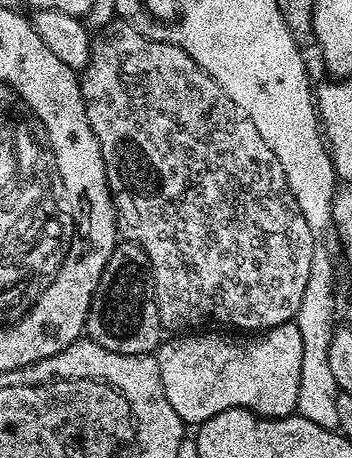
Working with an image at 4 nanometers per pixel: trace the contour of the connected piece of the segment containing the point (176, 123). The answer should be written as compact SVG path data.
M113 21L95 32L90 61L79 72L78 78L86 121L94 137L98 137L98 149L102 149L108 188L116 207L116 230L127 242L137 243L150 257L161 328L168 330L169 327L172 333L184 333L189 329L219 325L221 328L241 327L244 333L263 333L271 327L293 322L298 305L302 305L302 296L306 293L306 281L310 281L318 241L310 225L306 225L306 217L302 217L298 209L298 201L286 181L286 173L278 157L274 157L274 149L262 141L262 133L254 129L254 121L250 121L240 107L226 97L222 85L218 85L210 73L203 71L190 53L178 49L178 45L173 43L146 37L134 29L132 23Z

